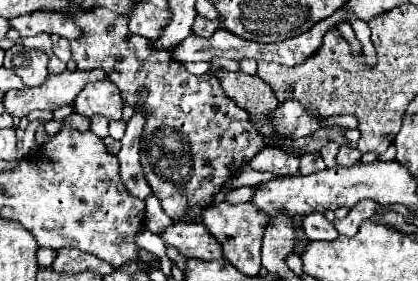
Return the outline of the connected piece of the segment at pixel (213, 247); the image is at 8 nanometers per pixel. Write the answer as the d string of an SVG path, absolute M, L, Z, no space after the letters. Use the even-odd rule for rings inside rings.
M173 223L161 233L161 239L169 245L173 245L181 255L187 259L203 259L203 261L215 261L221 259L219 241L203 229L203 223Z

